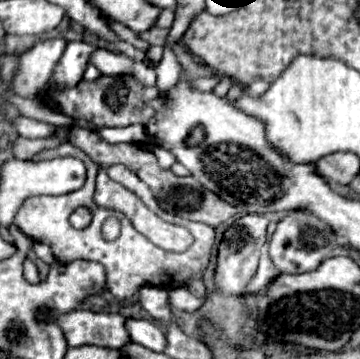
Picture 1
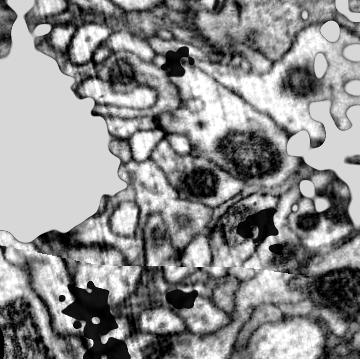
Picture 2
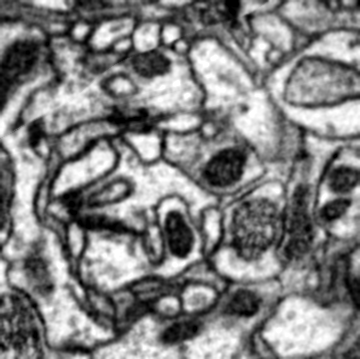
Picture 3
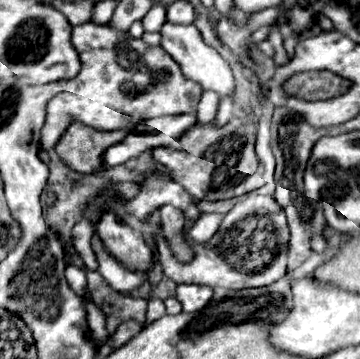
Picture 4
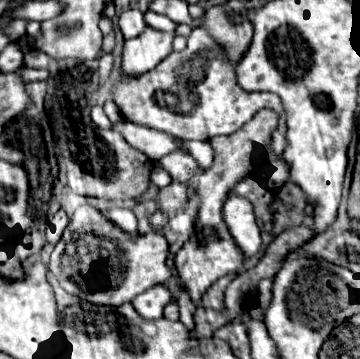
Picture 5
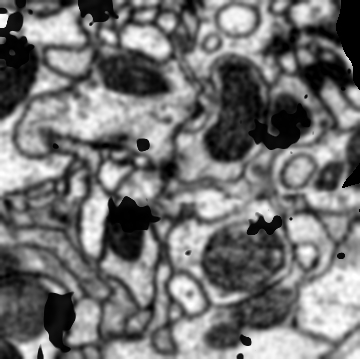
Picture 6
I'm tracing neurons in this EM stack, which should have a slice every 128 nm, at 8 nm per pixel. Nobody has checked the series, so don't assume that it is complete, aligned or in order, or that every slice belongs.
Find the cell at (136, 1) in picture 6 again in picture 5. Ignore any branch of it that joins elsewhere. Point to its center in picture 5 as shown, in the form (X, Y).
(175, 10)

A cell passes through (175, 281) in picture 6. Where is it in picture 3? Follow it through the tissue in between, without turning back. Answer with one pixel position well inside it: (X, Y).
(197, 298)

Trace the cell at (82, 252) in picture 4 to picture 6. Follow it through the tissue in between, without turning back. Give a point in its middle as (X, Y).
(93, 217)

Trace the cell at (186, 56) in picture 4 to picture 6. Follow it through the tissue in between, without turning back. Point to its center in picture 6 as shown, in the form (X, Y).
(150, 41)

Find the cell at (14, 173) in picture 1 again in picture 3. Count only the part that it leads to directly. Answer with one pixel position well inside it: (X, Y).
(85, 169)

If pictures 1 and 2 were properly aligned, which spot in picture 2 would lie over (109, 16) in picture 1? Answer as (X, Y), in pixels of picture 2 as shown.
(103, 5)

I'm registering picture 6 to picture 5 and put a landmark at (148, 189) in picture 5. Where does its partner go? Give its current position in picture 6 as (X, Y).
(156, 188)

